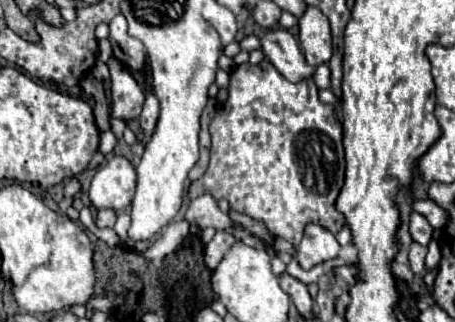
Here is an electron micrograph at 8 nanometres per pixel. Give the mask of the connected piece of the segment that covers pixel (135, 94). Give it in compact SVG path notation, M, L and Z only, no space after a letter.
M110 57L108 61L110 81L112 81L112 117L118 119L136 119L144 105L144 91L138 87L134 77L130 75L120 61Z

